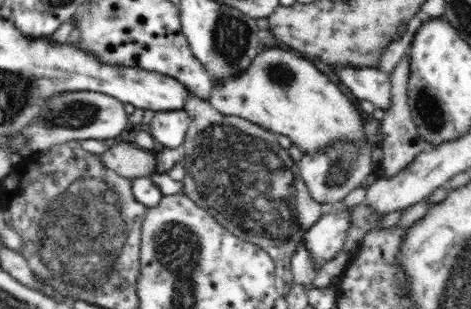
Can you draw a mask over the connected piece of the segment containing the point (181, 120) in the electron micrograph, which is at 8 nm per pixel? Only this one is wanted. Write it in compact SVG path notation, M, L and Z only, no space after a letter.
M182 108L156 112L149 126L151 135L158 140L162 148L180 149L189 124L190 115Z

